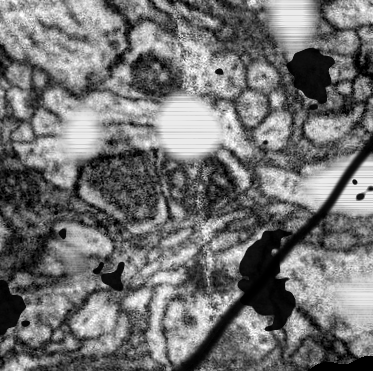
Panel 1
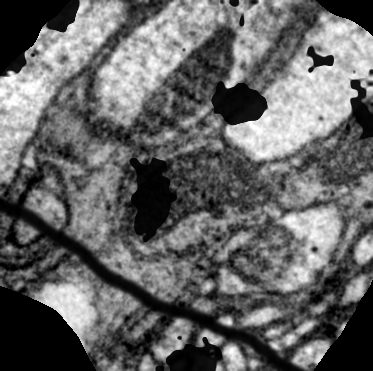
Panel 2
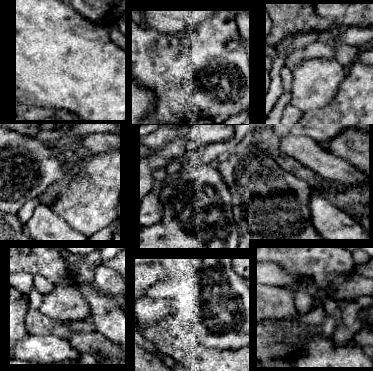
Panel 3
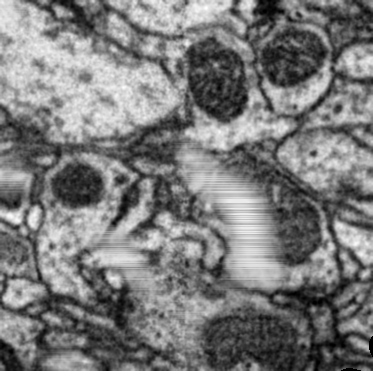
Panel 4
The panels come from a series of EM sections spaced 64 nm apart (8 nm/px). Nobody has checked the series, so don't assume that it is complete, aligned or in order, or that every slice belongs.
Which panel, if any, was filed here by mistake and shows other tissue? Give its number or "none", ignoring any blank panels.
2

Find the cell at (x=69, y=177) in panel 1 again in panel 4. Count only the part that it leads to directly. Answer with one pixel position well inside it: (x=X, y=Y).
(x=371, y=249)

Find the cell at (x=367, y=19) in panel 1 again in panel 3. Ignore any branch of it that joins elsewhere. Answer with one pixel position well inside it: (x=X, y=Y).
(x=39, y=350)

